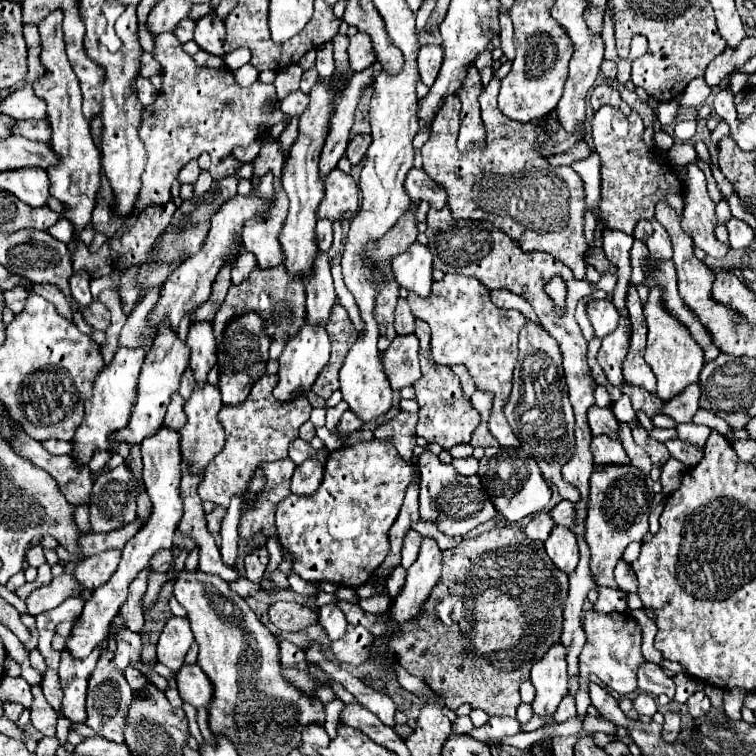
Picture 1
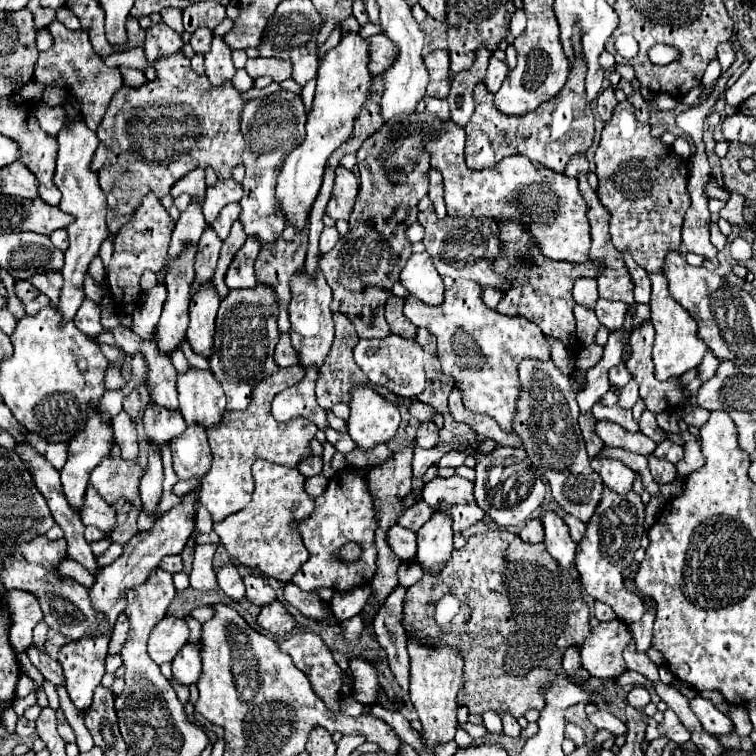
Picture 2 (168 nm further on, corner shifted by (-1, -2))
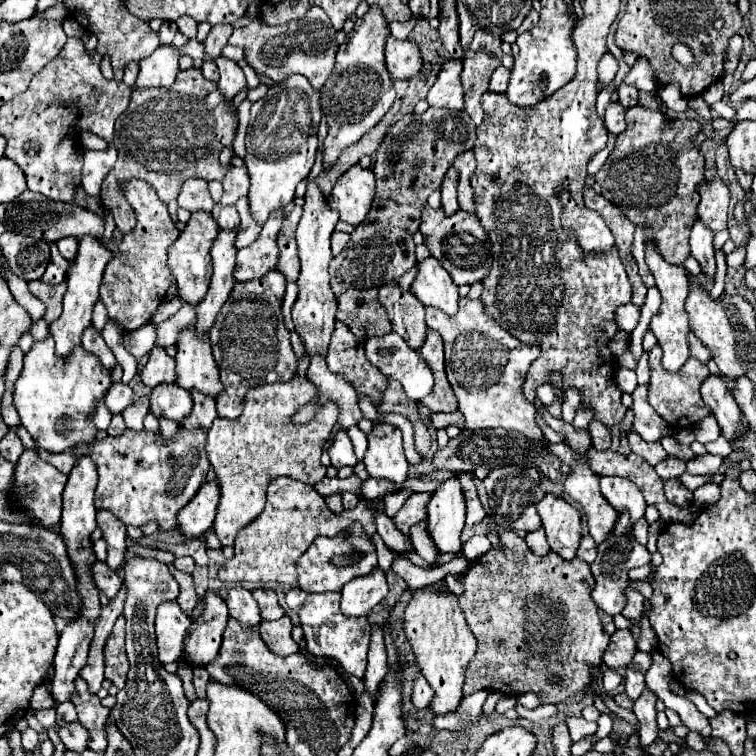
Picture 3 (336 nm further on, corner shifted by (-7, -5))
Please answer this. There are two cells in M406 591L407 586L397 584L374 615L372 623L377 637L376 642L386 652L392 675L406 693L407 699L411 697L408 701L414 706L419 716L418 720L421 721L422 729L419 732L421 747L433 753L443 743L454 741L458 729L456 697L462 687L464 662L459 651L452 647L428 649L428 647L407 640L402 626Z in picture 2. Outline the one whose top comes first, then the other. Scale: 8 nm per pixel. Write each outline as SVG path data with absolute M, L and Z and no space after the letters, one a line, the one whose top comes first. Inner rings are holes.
M397 584L372 620L378 646L386 652L392 675L405 693L409 688L410 657L402 626L402 611L407 586Z
M412 642L407 645L410 657L409 688L406 697L411 697L422 729L419 732L421 747L425 751L435 752L443 743L454 741L458 729L457 693L462 687L463 659L457 649L443 647L428 649Z

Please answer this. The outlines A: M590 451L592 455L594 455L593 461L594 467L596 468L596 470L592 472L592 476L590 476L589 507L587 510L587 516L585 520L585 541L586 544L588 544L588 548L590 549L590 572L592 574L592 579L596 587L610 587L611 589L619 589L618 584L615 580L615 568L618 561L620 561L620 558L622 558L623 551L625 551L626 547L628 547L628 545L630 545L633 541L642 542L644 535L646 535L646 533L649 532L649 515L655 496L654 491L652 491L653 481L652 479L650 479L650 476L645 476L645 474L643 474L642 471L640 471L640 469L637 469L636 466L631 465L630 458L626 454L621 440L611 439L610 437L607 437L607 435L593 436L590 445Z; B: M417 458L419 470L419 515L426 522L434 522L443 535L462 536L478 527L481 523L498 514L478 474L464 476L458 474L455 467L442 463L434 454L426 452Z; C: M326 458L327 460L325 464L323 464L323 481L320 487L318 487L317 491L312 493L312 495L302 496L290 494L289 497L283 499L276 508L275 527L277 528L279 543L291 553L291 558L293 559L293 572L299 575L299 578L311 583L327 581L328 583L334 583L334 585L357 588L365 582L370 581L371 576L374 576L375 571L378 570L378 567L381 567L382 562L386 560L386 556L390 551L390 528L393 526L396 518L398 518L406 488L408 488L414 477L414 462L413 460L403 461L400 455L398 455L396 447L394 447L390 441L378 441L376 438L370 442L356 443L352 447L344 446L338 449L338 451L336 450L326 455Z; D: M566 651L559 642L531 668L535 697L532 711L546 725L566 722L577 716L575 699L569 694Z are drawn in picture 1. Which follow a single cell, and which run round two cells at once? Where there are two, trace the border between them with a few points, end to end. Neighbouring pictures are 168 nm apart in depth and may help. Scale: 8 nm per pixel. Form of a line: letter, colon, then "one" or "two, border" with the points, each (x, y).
A: two, border (630, 465), (606, 465), (596, 469)
B: one
C: one
D: two, border (569, 694), (557, 705), (557, 709), (552, 715), (556, 721)

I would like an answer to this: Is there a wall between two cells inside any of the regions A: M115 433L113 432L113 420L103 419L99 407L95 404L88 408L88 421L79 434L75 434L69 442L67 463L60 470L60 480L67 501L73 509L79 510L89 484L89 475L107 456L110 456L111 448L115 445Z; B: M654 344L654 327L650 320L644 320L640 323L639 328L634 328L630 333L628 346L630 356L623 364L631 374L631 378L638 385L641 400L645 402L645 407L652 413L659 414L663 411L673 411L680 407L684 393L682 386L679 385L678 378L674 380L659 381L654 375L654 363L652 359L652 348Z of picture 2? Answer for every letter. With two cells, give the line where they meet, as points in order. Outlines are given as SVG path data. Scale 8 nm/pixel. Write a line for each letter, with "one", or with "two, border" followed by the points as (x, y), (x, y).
A: one
B: one

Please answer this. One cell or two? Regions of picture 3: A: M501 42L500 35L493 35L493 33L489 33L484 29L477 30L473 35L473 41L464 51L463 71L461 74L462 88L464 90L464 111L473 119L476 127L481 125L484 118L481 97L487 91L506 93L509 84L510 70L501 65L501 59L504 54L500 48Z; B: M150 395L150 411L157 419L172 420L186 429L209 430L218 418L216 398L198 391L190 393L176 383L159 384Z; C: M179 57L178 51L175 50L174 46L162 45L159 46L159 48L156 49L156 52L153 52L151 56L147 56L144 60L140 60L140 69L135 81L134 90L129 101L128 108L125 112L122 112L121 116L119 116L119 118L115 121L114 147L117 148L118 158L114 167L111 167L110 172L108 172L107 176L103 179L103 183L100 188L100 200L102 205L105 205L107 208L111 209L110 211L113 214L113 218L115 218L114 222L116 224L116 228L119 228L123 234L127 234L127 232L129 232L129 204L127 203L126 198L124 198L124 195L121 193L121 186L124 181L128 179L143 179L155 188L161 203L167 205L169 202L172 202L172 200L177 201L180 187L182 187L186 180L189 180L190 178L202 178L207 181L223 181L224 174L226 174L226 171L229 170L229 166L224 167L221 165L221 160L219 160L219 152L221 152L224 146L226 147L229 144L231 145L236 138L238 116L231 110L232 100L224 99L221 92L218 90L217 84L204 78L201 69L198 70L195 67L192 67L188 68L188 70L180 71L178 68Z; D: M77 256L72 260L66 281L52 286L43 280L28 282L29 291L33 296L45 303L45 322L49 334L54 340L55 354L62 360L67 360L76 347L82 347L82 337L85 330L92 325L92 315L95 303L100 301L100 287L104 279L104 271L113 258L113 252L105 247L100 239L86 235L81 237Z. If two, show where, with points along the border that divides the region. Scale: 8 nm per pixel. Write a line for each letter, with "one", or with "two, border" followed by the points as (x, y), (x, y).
A: two, border (500, 65), (490, 76), (488, 90)
B: two, border (191, 393), (192, 406), (181, 424)
C: two, border (180, 71), (168, 87), (134, 88)
D: two, border (66, 281), (66, 288), (61, 301), (61, 313), (48, 325)

